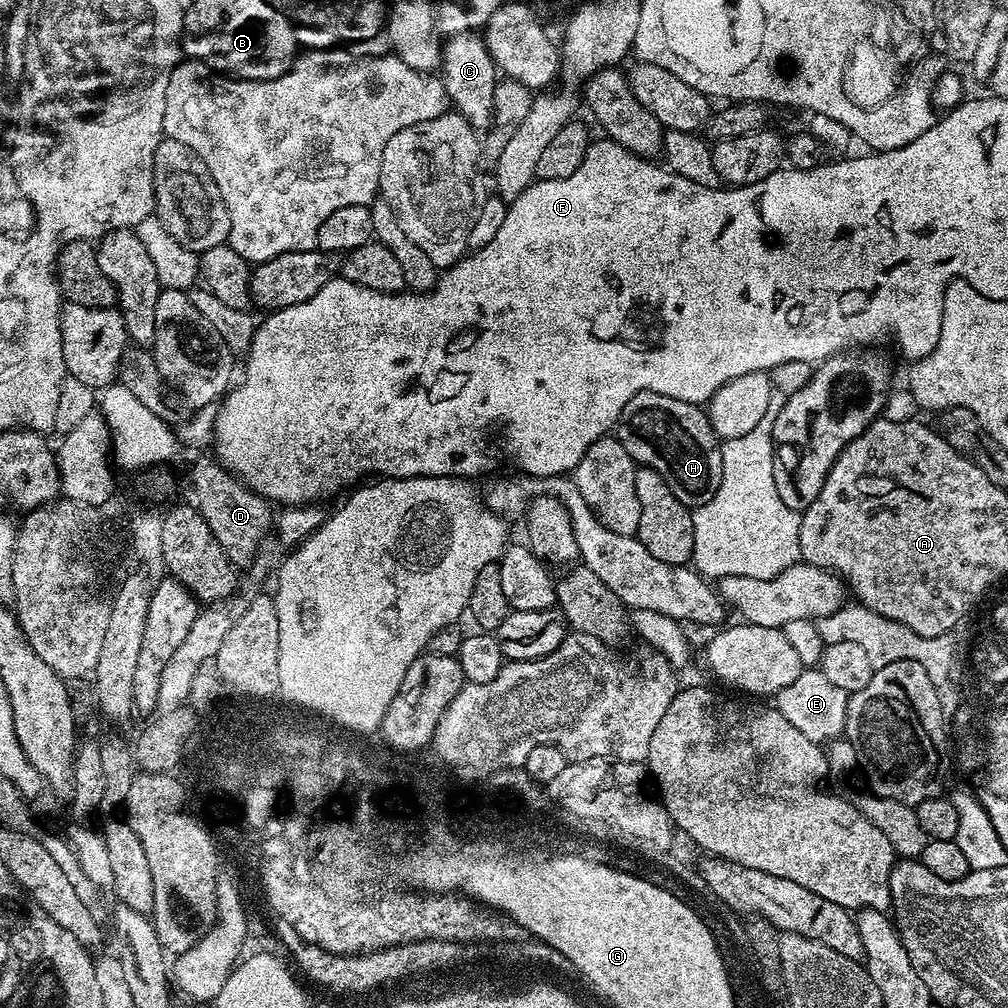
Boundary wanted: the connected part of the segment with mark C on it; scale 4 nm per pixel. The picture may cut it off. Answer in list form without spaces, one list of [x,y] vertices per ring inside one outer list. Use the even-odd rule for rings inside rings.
[[[437,3],[434,8],[436,31],[443,37],[442,79],[444,91],[448,93],[455,111],[465,116],[478,134],[484,134],[493,127],[495,121],[493,104],[498,69],[481,33],[475,27],[468,28],[468,24],[470,25],[469,9],[463,3],[460,4],[439,5]]]

